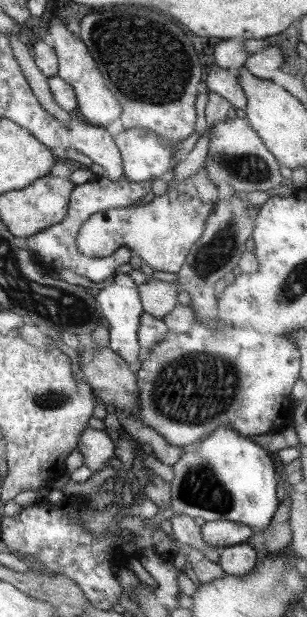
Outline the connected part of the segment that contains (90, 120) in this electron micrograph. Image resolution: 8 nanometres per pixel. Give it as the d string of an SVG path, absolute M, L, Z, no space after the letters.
M51 17L49 21L47 34L54 41L52 48L57 57L57 73L55 75L72 87L76 99L76 113L81 115L86 123L96 127L102 127L119 118L123 108L108 90L94 60L86 50L87 46L84 46L78 38L74 38L58 18Z

